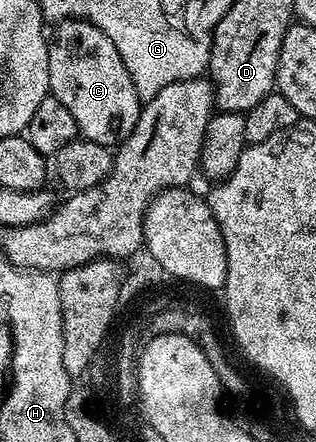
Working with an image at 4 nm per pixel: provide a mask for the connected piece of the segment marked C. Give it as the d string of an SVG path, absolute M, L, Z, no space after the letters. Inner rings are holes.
M77 18L63 20L57 28L58 37L53 37L48 58L49 95L72 110L81 139L107 146L121 144L136 126L140 101L112 38L90 21Z

